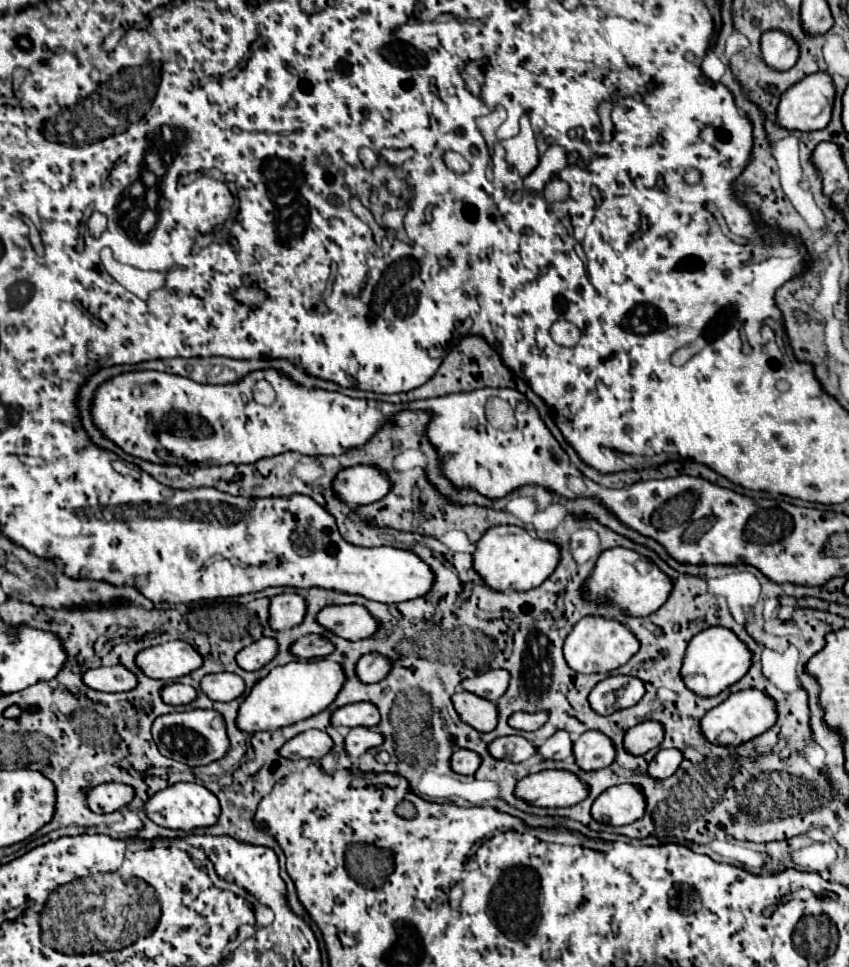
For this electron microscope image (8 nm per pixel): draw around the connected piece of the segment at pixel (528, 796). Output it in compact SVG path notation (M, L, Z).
M542 770L518 780L514 794L530 806L564 808L586 798L586 784L566 770Z

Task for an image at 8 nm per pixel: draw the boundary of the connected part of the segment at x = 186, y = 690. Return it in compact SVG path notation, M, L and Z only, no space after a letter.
M168 684L162 688L160 696L166 704L178 706L178 704L190 704L196 698L196 690L192 686L184 686L184 684Z

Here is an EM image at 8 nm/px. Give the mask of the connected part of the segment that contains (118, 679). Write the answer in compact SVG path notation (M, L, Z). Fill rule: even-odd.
M124 666L90 668L82 674L82 682L98 692L126 692L136 686L134 674L130 674Z

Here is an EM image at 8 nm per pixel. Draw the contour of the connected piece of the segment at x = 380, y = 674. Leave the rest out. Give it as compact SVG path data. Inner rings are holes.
M364 654L356 662L356 676L364 684L380 682L388 672L390 672L390 662L386 662L386 658L382 658L380 654Z

